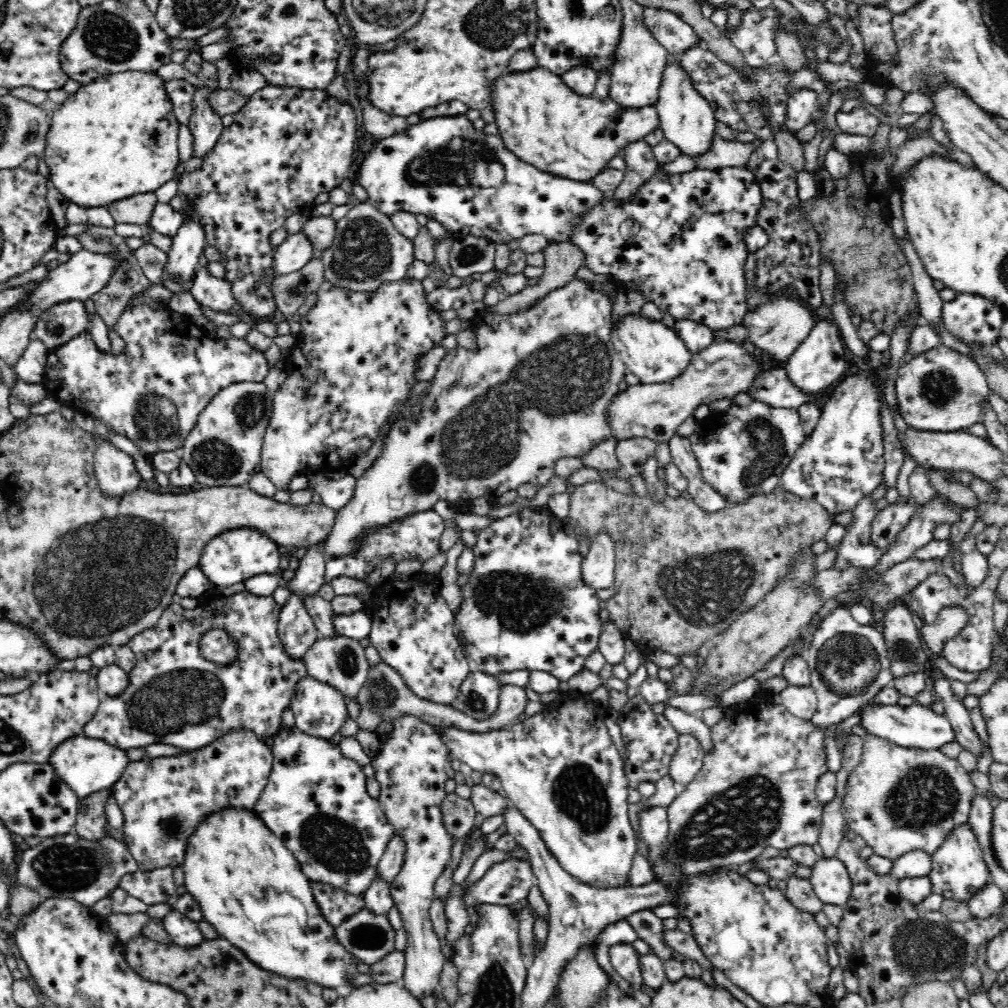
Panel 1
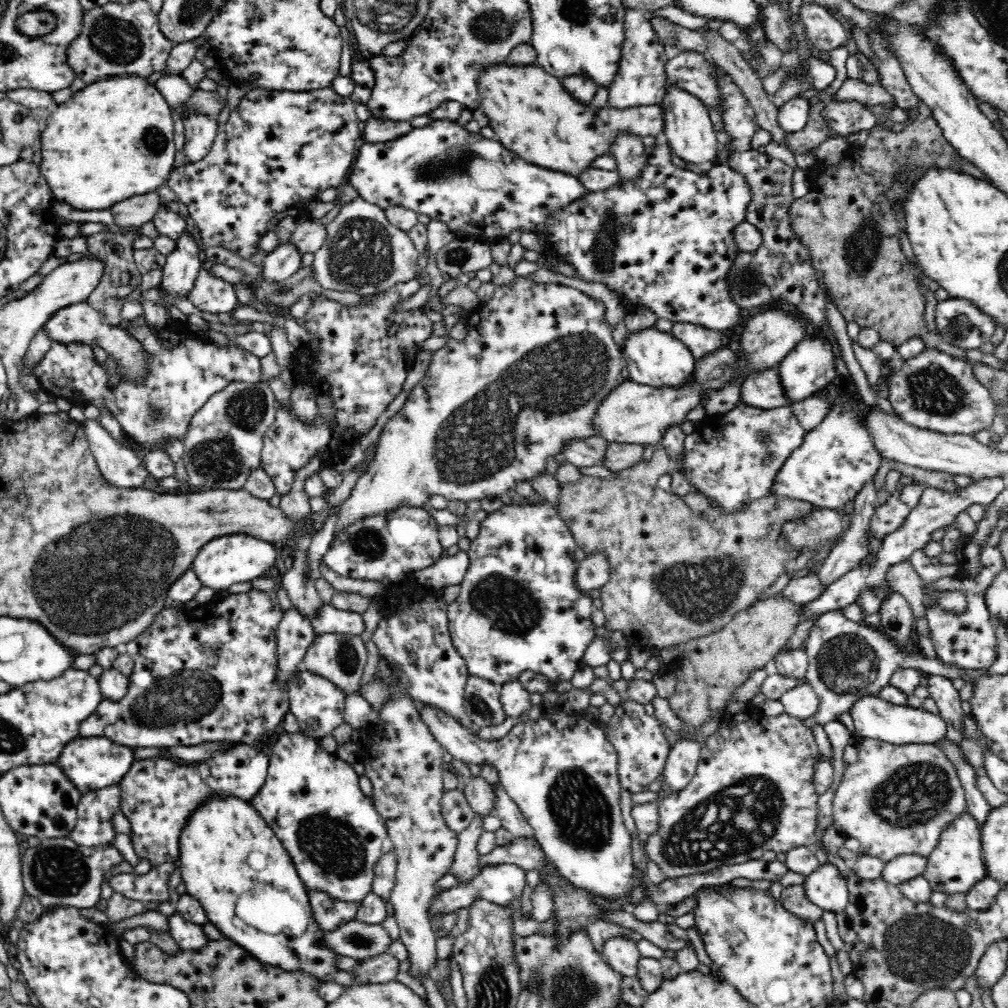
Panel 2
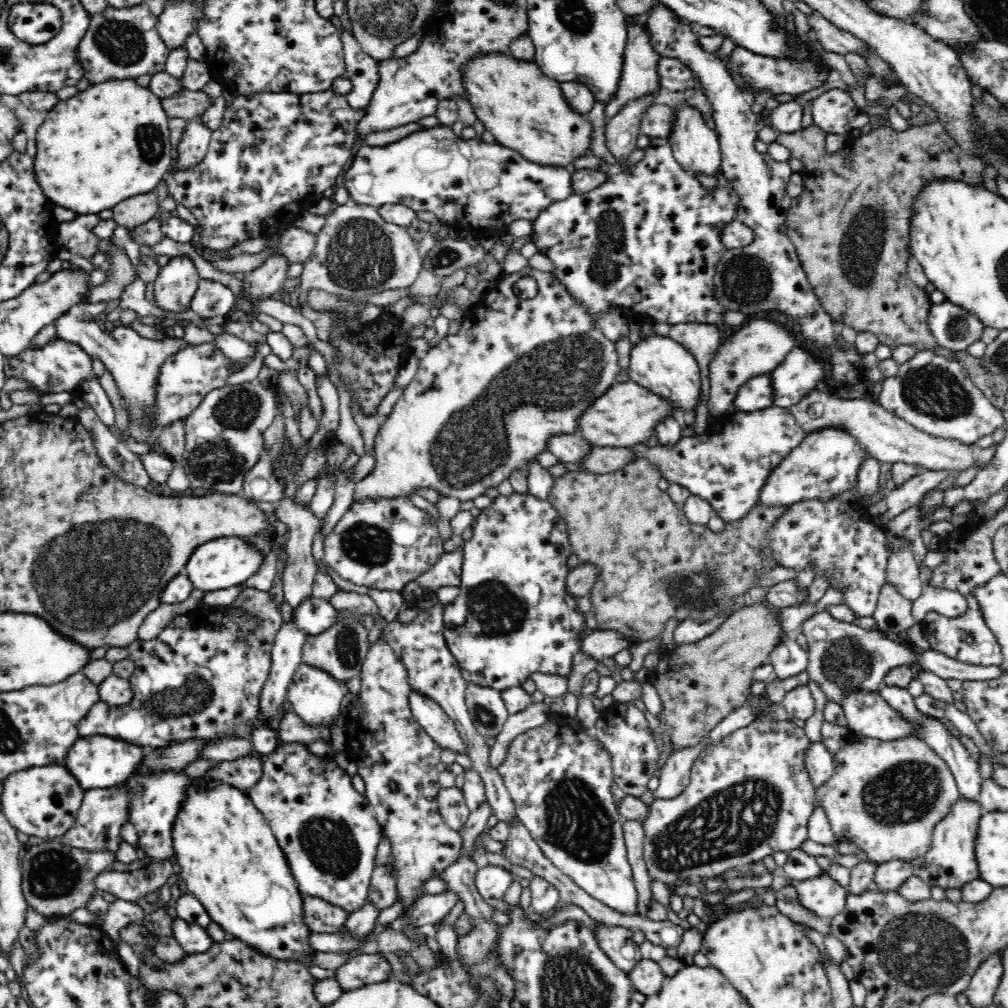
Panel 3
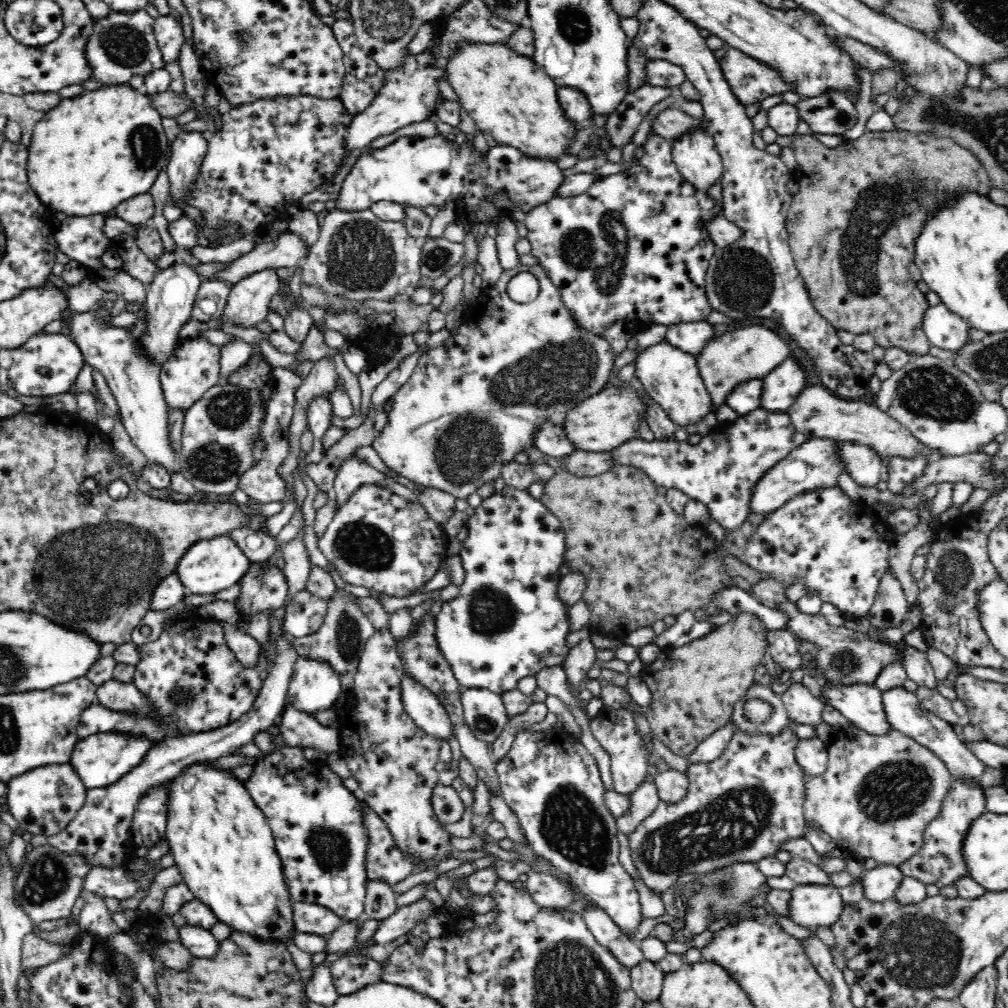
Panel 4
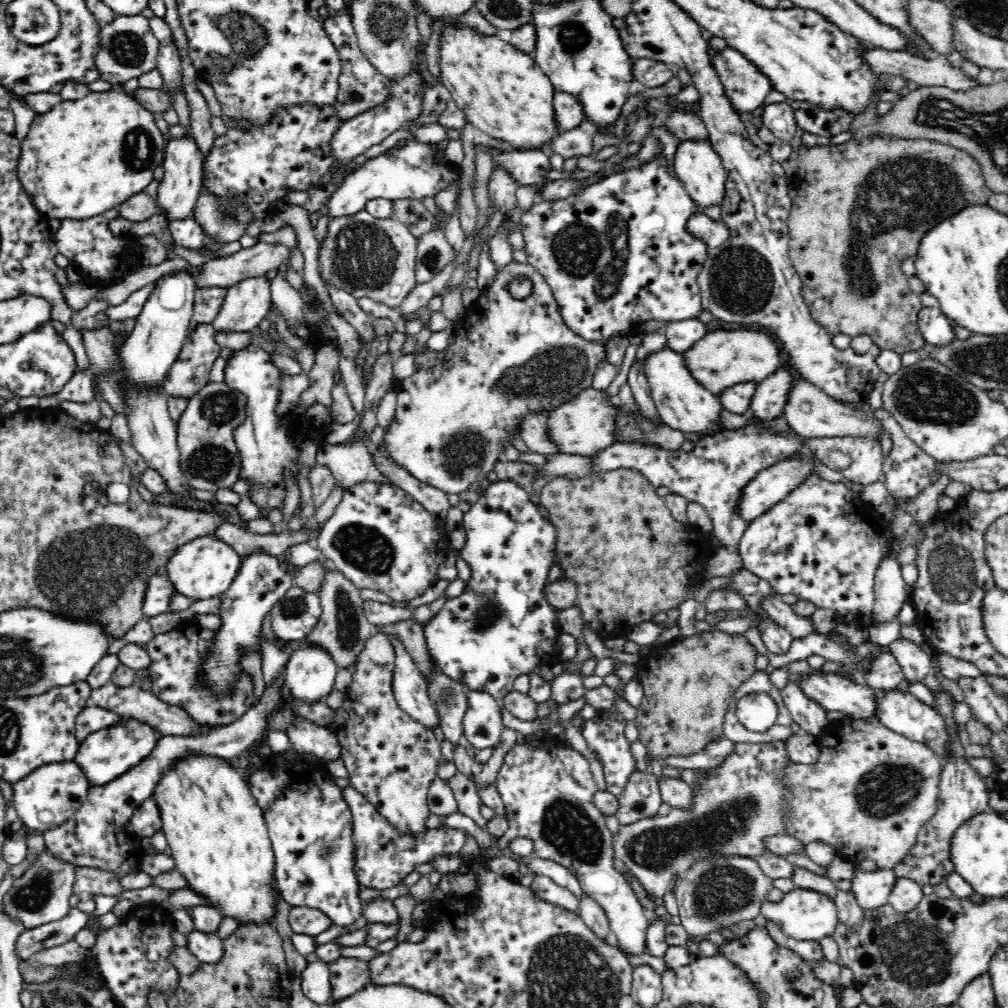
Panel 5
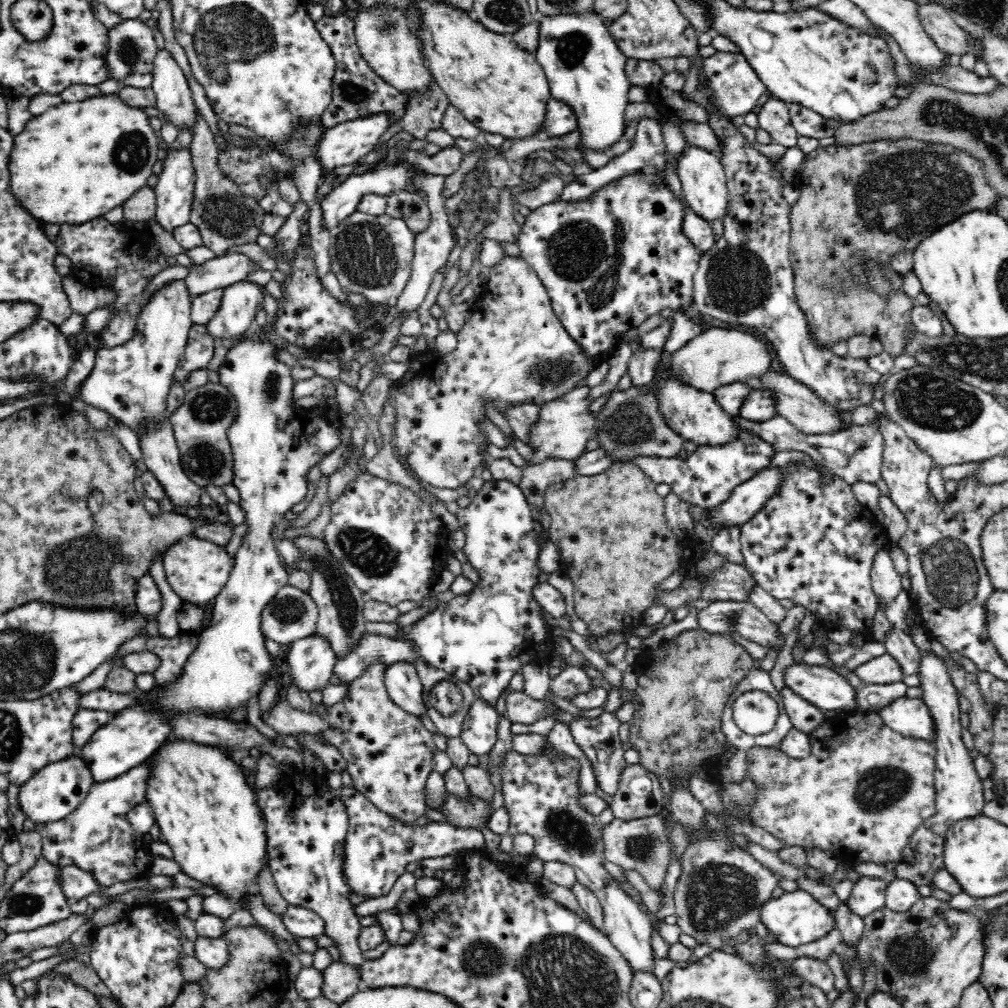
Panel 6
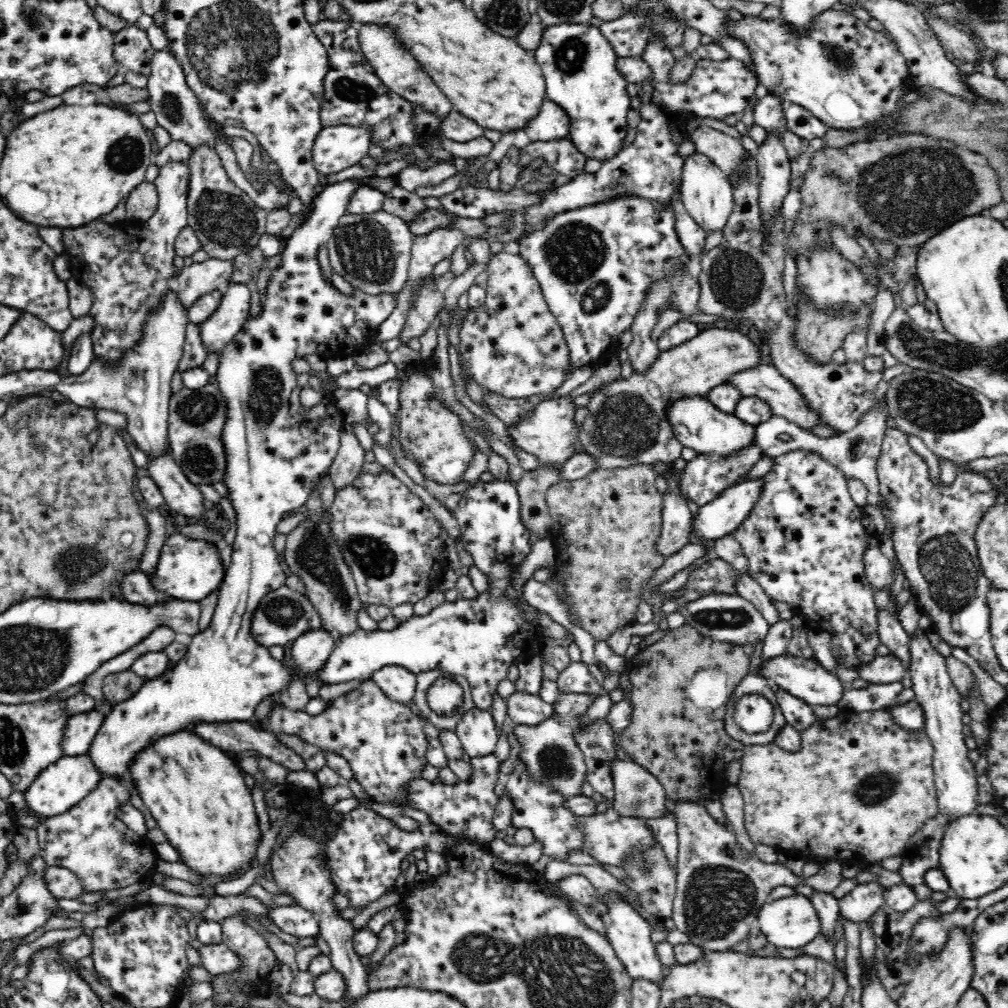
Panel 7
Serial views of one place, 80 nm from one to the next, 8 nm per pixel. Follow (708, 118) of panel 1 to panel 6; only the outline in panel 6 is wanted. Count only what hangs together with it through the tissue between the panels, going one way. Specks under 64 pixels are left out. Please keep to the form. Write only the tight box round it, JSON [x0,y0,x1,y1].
[676,145,730,224]

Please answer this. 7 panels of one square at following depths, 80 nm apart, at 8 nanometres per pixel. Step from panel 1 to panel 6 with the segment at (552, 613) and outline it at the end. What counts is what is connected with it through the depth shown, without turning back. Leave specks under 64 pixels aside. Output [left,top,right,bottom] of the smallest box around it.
[333,480,555,707]

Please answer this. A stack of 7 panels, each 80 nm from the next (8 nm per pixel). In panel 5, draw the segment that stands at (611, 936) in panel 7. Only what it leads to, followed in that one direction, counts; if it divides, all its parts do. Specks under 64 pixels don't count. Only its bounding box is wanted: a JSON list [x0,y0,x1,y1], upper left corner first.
[496,735,651,957]

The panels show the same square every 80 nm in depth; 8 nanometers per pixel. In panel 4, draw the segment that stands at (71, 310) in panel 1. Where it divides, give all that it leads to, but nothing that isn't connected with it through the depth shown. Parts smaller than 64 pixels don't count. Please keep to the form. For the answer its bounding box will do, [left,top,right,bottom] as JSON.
[65,308,178,478]

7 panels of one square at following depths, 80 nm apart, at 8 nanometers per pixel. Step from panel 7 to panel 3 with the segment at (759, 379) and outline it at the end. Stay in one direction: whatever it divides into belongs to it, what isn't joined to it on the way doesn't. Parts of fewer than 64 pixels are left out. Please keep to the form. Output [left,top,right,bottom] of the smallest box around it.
[790,390,977,470]

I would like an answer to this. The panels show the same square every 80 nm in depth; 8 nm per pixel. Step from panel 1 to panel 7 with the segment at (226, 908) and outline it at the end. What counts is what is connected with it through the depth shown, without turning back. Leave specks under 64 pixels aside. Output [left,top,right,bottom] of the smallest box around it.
[127,729,260,880]

